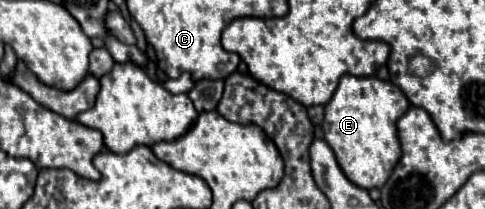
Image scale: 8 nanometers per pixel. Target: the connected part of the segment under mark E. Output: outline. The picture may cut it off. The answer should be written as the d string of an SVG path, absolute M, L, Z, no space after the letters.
M375 76L341 78L333 98L325 104L323 134L327 144L335 152L343 174L355 186L371 190L381 188L387 182L401 156L395 122L407 108L409 100L389 80L379 80Z

